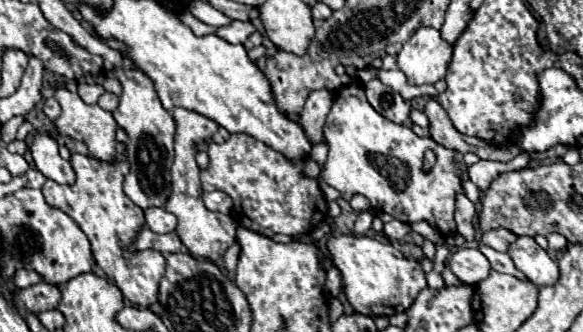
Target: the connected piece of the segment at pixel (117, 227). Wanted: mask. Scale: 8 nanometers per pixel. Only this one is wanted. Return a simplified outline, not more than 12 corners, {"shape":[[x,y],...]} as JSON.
{"shape":[[74,153],[76,181],[42,191],[92,243],[106,277],[138,307],[166,261],[124,255],[144,211],[122,191],[126,163]]}

